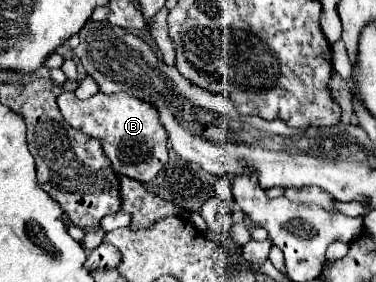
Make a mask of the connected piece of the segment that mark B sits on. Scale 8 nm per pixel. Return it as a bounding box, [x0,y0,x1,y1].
[56,93,168,183]

